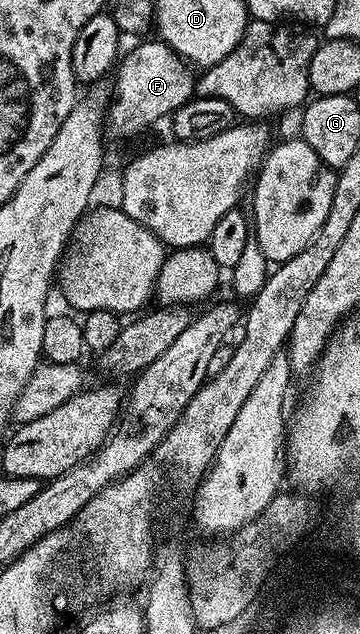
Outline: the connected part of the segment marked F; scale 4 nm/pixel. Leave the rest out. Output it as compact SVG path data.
M143 40L140 46L135 46L131 51L124 53L122 55L121 61L118 63L117 69L114 71L113 79L115 78L115 82L113 81L113 97L105 111L105 126L108 131L112 130L113 133L116 134L119 138L131 138L134 134L139 134L142 130L147 130L151 125L154 124L158 118L166 119L168 116L175 113L177 108L181 108L183 105L190 100L190 98L196 97L196 81L197 74L194 69L184 60L184 58L178 54L177 52L173 52L173 48L169 48L163 42L158 40L152 40L152 42L147 42L151 40Z

